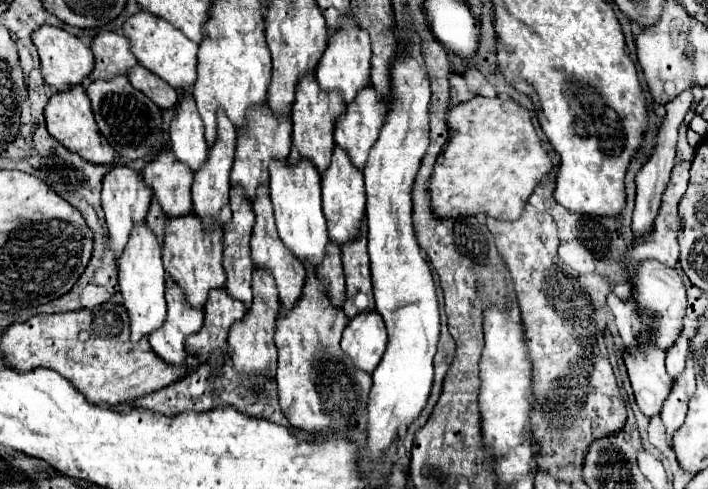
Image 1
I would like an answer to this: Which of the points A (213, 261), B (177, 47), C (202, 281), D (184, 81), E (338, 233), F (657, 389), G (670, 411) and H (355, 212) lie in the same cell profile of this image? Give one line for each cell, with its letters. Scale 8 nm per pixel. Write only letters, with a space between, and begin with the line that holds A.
A C
B D
E H
F
G

